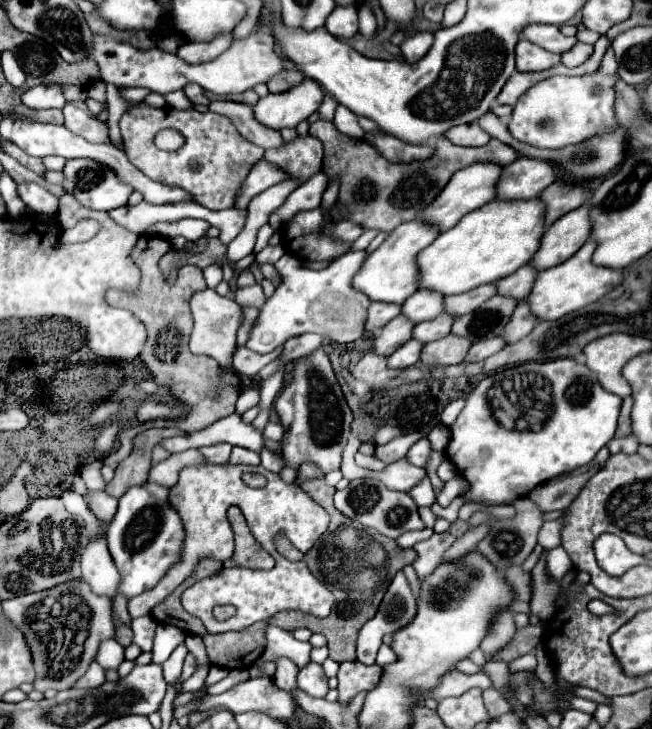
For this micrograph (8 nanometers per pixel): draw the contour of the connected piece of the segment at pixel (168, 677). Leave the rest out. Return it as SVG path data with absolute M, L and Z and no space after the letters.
M179 645L179 647L171 653L171 657L161 665L161 667L163 667L163 677L165 677L165 681L167 681L171 687L175 687L177 693L181 693L181 687L183 687L183 681L179 679L179 675L181 675L181 669L183 669L185 655L187 655L187 647L185 647L185 645Z

